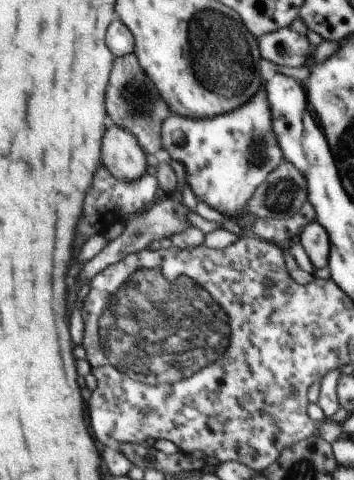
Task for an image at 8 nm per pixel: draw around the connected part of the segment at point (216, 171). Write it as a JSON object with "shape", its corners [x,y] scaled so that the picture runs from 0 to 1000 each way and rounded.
{"shape":[[[740,179],[703,213],[607,246],[551,248],[489,235],[460,254],[452,279],[458,281],[458,308],[483,323],[483,331],[523,348],[525,379],[551,402],[551,410],[619,444],[641,452],[667,450],[672,458],[701,444],[692,440],[692,429],[715,410],[726,388],[737,385],[749,371],[802,335],[768,271],[768,240]]]}

